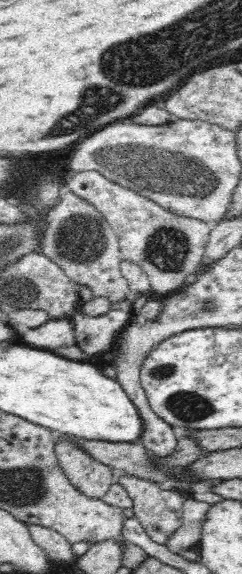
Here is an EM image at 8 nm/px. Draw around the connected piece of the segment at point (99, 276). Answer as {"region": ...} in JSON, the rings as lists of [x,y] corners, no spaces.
{"region":[[[64,190],[59,201],[47,212],[40,253],[59,265],[77,286],[88,287],[93,297],[107,298],[112,304],[121,303],[123,307],[130,309],[131,303],[128,297],[131,291],[128,281],[120,270],[120,262],[123,259],[119,255],[119,249],[118,236],[113,227],[104,219],[103,214],[94,205],[73,192]]]}

